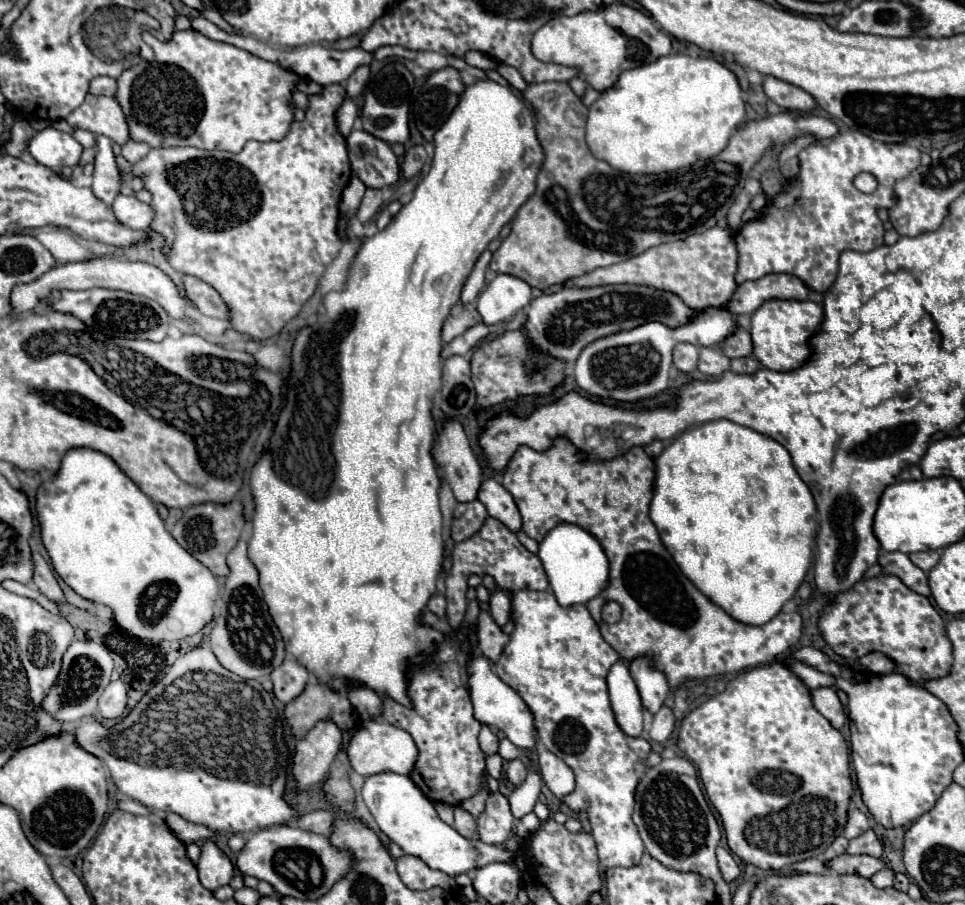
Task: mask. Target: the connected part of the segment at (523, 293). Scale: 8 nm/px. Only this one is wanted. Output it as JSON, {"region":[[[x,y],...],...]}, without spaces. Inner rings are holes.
{"region":[[[498,274],[478,296],[478,312],[486,324],[510,320],[532,300],[532,288],[510,274]]]}

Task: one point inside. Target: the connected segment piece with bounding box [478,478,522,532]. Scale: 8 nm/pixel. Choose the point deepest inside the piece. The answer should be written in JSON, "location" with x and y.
{"location":[498,501]}

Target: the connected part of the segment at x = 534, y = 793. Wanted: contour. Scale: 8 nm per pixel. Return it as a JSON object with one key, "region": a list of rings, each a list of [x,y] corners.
{"region":[[[528,770],[528,776],[524,780],[524,784],[520,784],[510,796],[508,796],[508,802],[510,802],[510,810],[512,810],[512,816],[518,820],[522,818],[524,814],[532,812],[534,804],[538,802],[538,796],[540,796],[540,788],[542,788],[542,778],[538,776],[536,770]]]}

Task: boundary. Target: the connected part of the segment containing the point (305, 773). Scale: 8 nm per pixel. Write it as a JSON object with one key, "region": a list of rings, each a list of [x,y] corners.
{"region":[[[318,722],[304,740],[298,742],[292,760],[292,776],[296,780],[296,790],[304,792],[318,784],[340,748],[342,732],[332,722]]]}

